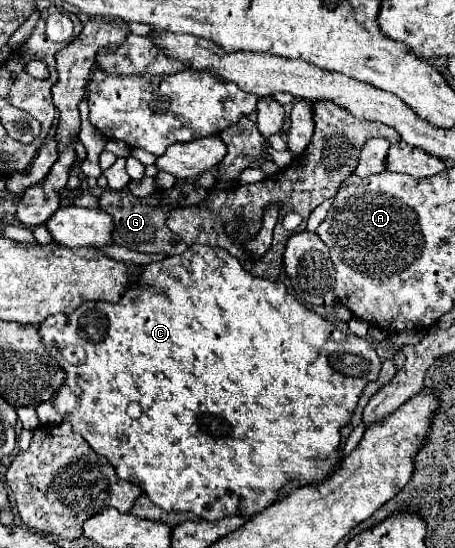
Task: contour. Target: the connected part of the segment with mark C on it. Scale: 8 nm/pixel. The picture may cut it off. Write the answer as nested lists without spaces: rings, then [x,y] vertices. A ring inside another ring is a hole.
[[[193,245],[181,255],[167,257],[161,263],[145,265],[141,279],[137,279],[123,293],[119,303],[83,303],[71,315],[57,313],[47,317],[39,331],[45,347],[49,349],[49,355],[67,371],[67,381],[53,399],[53,405],[63,415],[63,421],[69,421],[73,431],[79,433],[97,455],[103,455],[123,481],[139,485],[155,505],[165,511],[191,511],[207,521],[217,521],[229,515],[241,515],[249,519],[275,503],[287,483],[319,485],[331,477],[331,473],[341,467],[343,453],[339,429],[351,423],[359,395],[363,393],[365,385],[379,375],[381,369],[381,359],[371,343],[351,333],[339,331],[335,323],[329,323],[313,309],[301,305],[291,293],[287,293],[285,285],[247,273],[237,257],[231,257],[225,249],[205,245]],[[129,403],[141,405],[143,415],[139,419],[131,419],[127,415]]]

